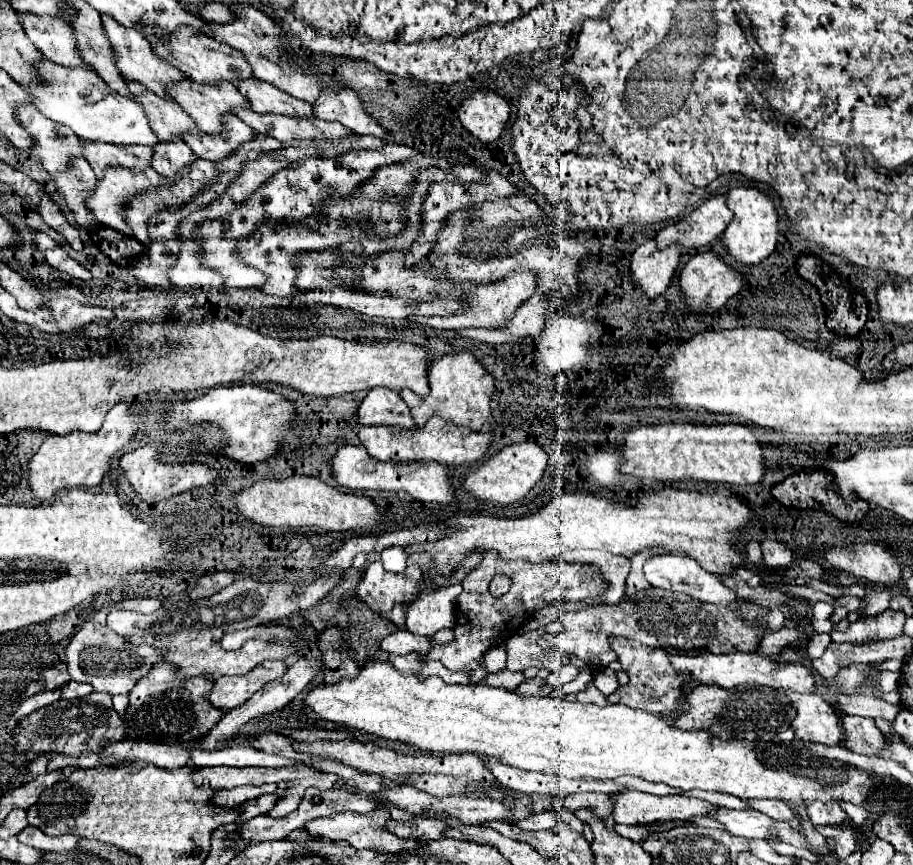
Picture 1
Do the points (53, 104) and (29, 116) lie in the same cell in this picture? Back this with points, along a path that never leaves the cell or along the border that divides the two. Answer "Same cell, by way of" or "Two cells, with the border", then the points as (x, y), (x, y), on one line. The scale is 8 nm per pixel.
Two cells, with the border (33, 105), (45, 117), (61, 125), (66, 125), (72, 129), (72, 132), (77, 133), (84, 140)

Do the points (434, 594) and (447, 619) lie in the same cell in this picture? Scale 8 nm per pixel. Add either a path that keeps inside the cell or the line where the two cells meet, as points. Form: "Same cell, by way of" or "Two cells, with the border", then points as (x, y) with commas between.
Same cell, by way of (443, 606)

